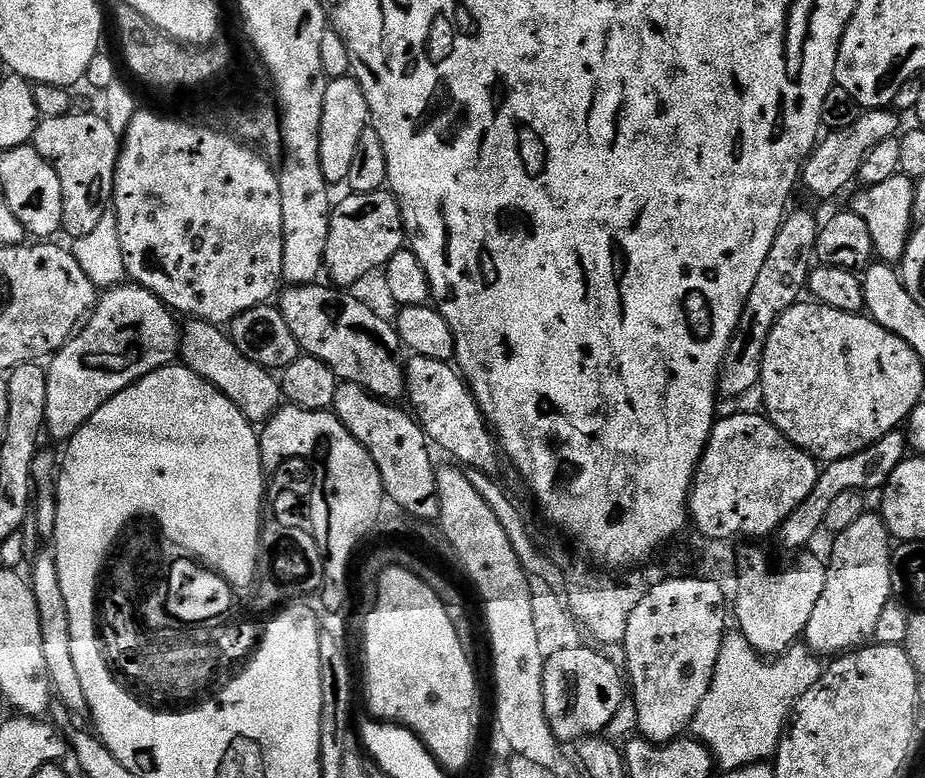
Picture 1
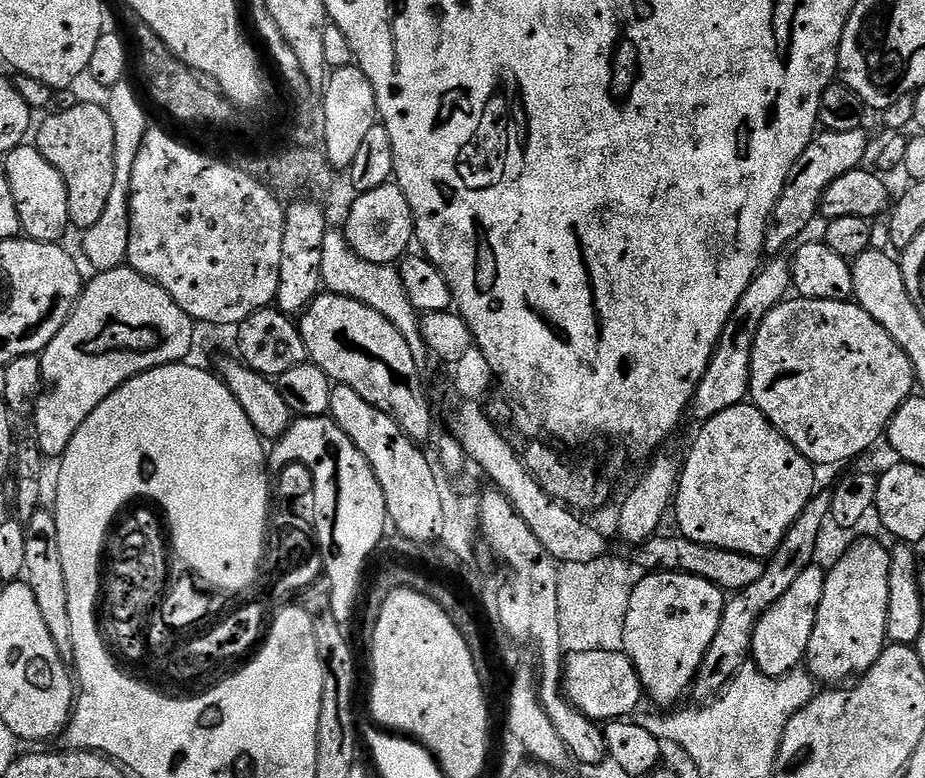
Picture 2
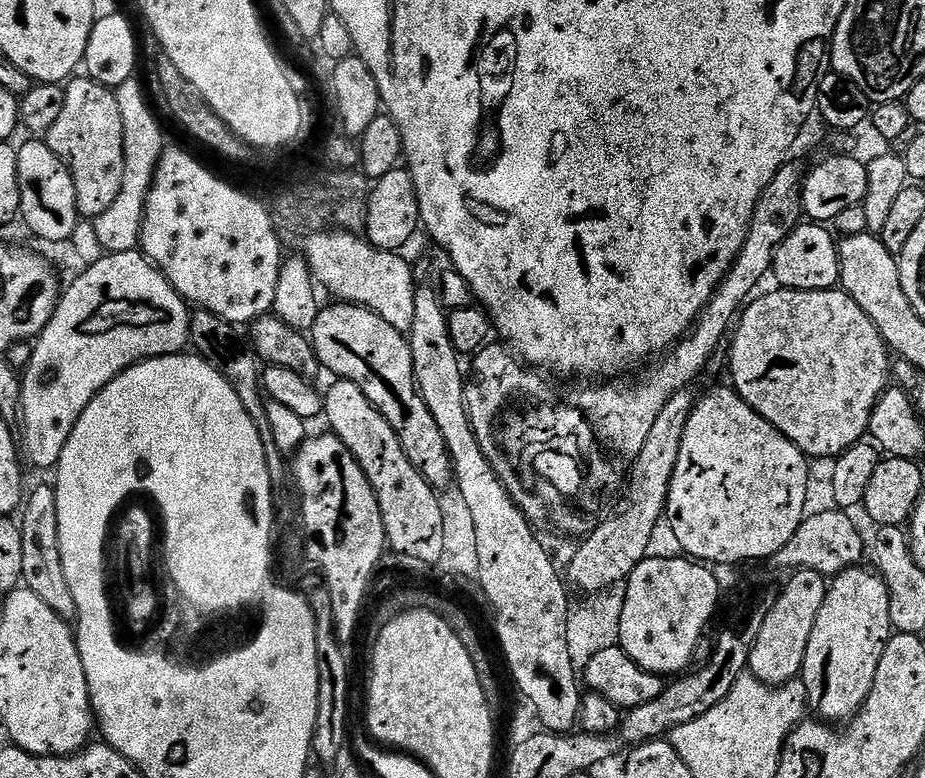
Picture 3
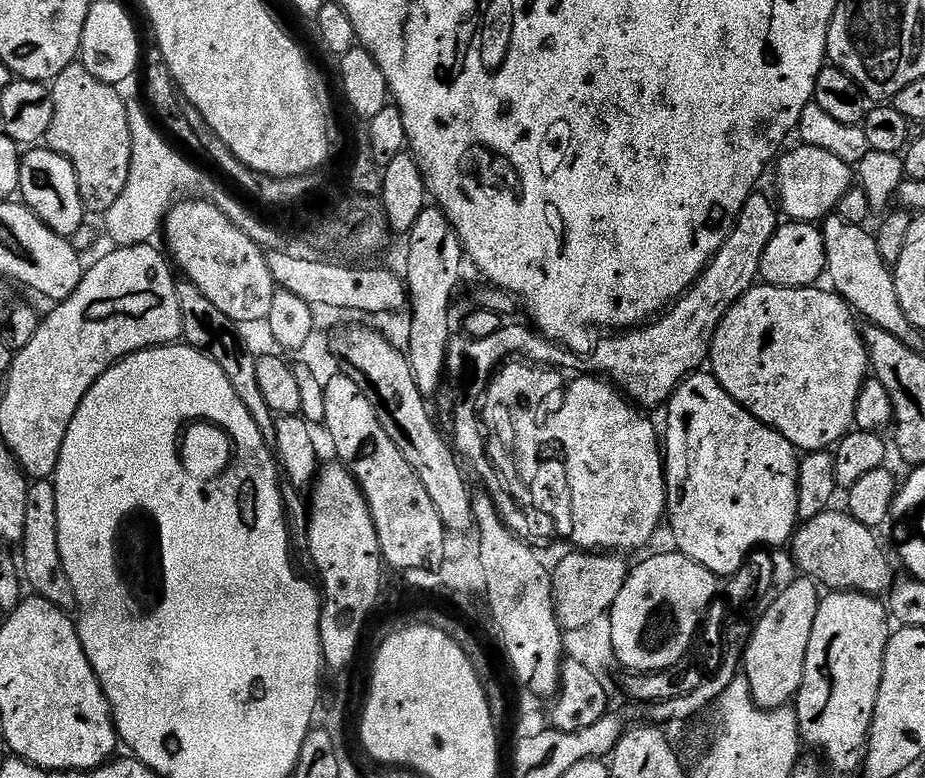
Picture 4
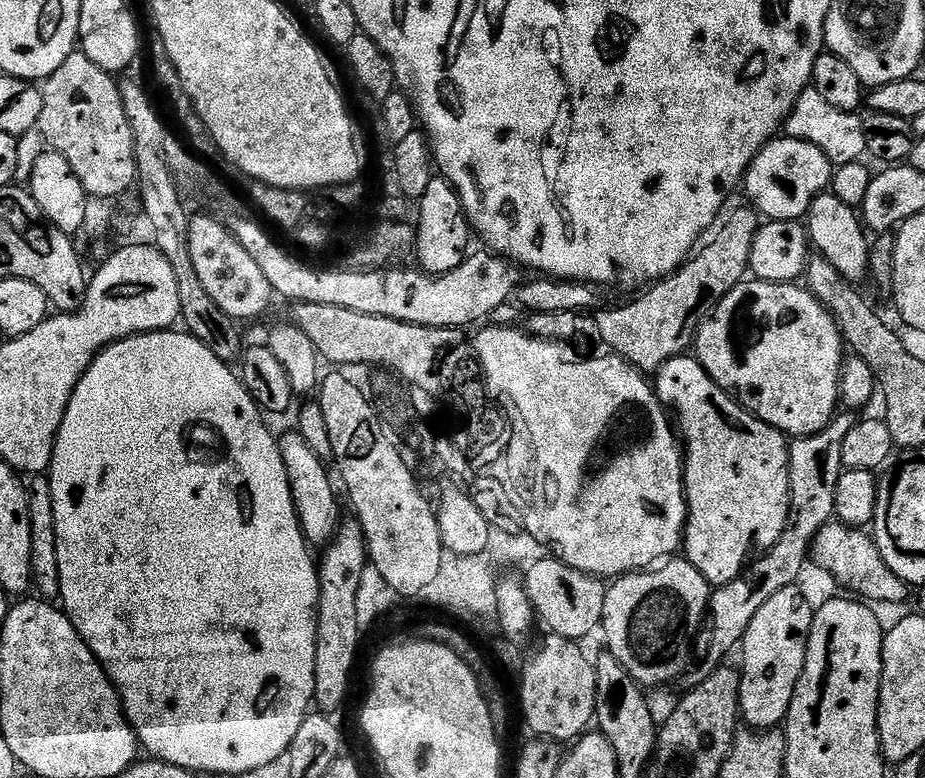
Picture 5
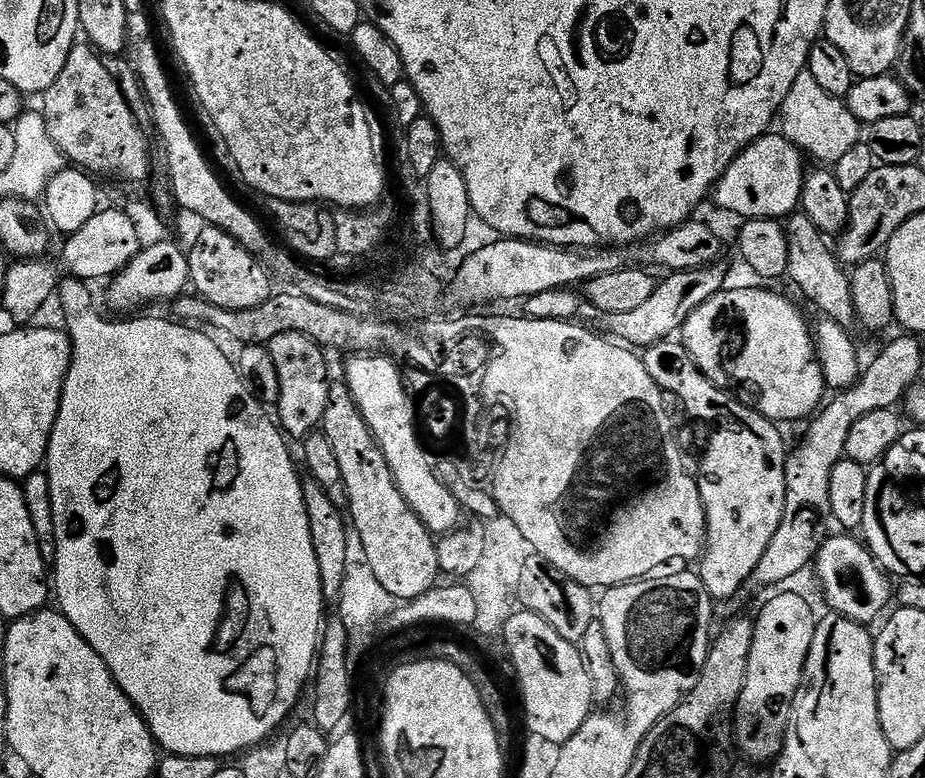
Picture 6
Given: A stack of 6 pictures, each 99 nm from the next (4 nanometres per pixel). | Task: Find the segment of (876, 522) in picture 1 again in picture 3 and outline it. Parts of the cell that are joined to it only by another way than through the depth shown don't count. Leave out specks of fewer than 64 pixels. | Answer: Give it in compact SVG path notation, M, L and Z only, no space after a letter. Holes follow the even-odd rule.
M850 567L831 577L822 610L818 610L814 631L806 646L802 679L808 695L808 707L824 722L848 722L859 713L860 707L872 692L874 674L878 674L878 662L882 662L882 654L894 635L890 622L890 594L886 582L879 571L864 567Z

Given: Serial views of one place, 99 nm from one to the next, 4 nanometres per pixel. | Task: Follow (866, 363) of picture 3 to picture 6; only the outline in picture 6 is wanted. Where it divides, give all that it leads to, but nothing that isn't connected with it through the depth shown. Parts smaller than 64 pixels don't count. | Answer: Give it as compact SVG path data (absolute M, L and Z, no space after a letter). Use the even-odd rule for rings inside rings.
M730 288L702 302L702 306L686 318L682 329L684 348L710 382L732 393L740 403L766 419L807 421L821 407L826 393L824 371L816 359L813 329L810 324L808 328L798 305L776 292L767 292L764 288Z

